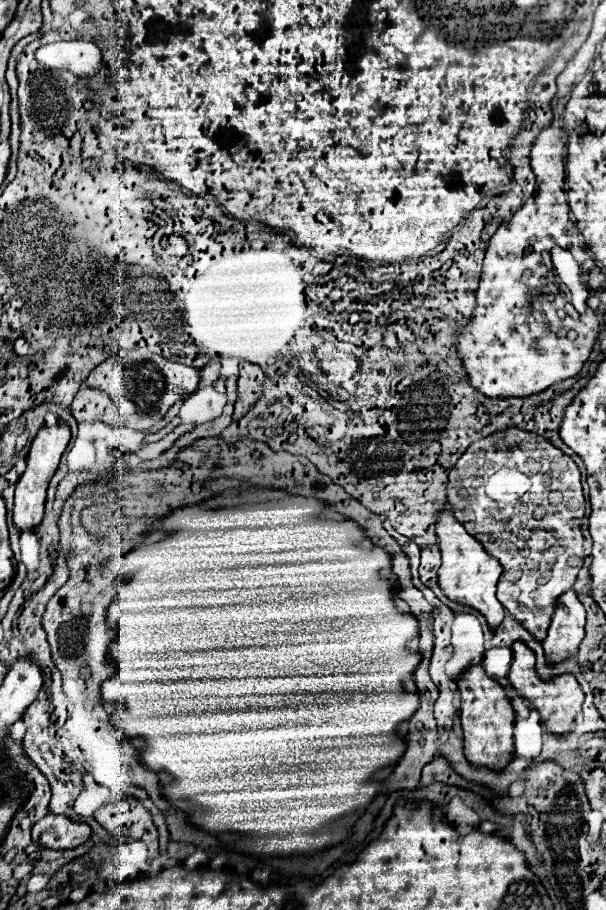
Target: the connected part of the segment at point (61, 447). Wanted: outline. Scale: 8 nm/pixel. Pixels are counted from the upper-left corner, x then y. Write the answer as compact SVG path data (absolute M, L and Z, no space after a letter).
M60 424L56 428L40 428L40 432L36 434L34 442L32 442L32 448L30 448L30 454L28 454L28 468L26 472L22 474L22 478L18 480L18 486L16 486L16 496L14 496L14 526L24 532L24 530L36 530L42 522L42 516L44 516L44 502L46 502L46 488L48 488L48 482L50 478L54 476L58 464L60 464L60 458L66 450L70 442L70 430L66 424Z

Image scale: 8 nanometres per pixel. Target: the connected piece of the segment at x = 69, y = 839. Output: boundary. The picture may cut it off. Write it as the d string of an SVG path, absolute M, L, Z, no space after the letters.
M46 814L32 826L32 840L42 848L72 850L84 844L92 836L92 830L84 822L72 822L70 818Z

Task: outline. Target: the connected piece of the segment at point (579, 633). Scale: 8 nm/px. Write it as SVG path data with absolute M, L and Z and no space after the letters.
M568 590L568 594L560 596L560 606L552 618L548 636L542 642L548 664L560 664L578 654L578 646L584 638L584 624L586 610L574 590Z

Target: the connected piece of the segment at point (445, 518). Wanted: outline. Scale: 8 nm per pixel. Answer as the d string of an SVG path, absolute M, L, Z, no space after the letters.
M446 506L446 510L438 514L436 534L438 534L438 548L442 554L442 566L438 570L438 586L452 602L480 612L486 618L488 628L496 632L496 628L504 620L504 606L496 600L496 582L500 578L500 566L498 562L494 562L496 558L488 558L488 554L484 554L484 548L470 538L464 526L460 526L460 522L454 520L450 506Z

